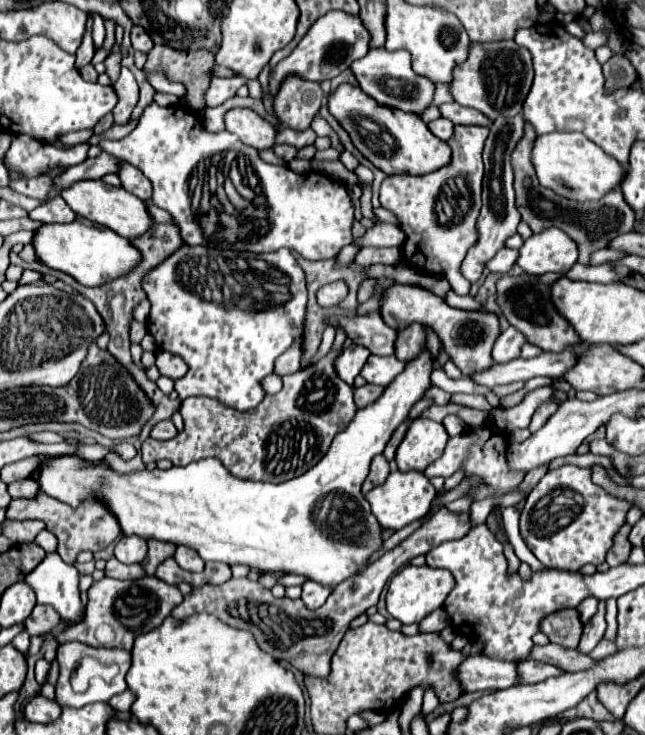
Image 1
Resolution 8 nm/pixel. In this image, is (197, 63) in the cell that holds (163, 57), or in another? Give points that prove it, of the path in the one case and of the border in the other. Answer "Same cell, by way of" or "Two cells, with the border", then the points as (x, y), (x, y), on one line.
Same cell, by way of (176, 67)

